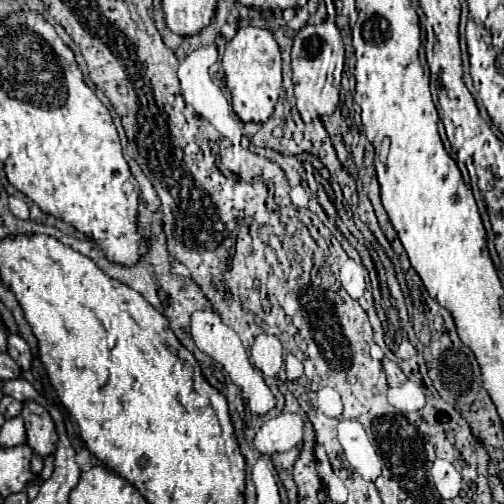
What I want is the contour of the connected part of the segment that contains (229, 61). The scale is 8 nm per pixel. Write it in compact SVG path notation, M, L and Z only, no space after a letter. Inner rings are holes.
M242 27L234 35L232 41L226 43L226 51L222 57L222 67L226 71L226 87L232 93L232 109L244 121L266 123L272 115L274 105L278 101L282 89L282 57L280 47L268 29L260 27Z

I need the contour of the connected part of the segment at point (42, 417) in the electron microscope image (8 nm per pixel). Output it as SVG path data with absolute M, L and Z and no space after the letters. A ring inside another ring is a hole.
M24 401L22 419L26 425L26 445L34 451L34 455L42 459L46 459L48 455L54 455L58 433L50 413L34 401Z

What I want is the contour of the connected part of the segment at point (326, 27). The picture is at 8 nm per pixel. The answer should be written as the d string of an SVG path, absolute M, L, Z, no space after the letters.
M327 18L320 25L304 25L294 37L292 47L292 81L296 93L296 107L302 119L308 123L316 117L332 115L339 103L341 77L345 61L345 49L335 20Z

